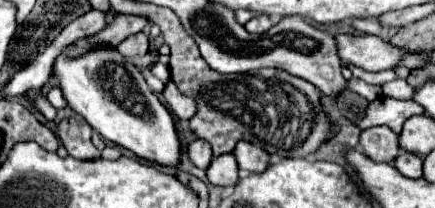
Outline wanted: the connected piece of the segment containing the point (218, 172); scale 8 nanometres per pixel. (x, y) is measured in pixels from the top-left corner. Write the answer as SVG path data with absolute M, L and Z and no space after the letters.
M220 155L214 157L210 167L208 167L208 181L212 185L236 185L238 183L238 163L234 159L234 155Z

